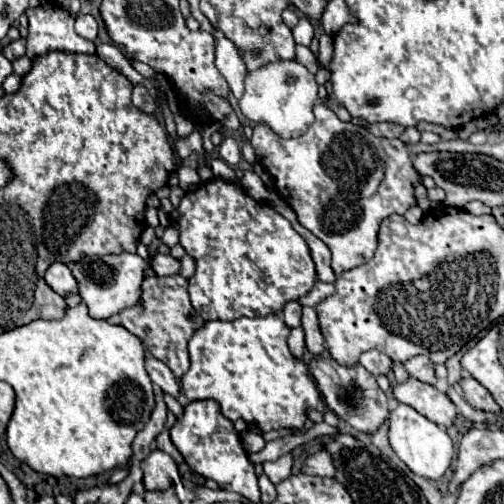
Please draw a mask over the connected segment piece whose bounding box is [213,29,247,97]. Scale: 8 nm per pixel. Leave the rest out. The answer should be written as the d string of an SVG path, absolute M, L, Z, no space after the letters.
M213 29L213 37L215 37L215 67L227 79L233 95L239 97L239 93L243 93L243 73L247 73L243 55L239 47L235 47L235 43L229 41L219 29Z

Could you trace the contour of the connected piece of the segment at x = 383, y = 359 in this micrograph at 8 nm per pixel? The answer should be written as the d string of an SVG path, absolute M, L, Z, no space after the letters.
M371 349L371 351L365 351L361 357L359 357L359 363L371 371L375 377L377 375L385 375L393 365L391 365L391 359L385 355L385 353L379 353L377 349Z

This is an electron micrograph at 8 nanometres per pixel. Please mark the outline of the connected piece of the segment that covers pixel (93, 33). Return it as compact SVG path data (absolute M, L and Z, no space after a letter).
M79 15L75 19L75 31L89 41L97 39L97 21L93 19L93 15Z

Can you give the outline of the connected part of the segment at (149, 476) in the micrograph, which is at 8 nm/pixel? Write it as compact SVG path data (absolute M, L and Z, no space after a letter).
M155 449L143 461L143 483L149 491L169 489L177 479L179 479L177 465L175 461L171 461L171 457L167 457L167 453Z

